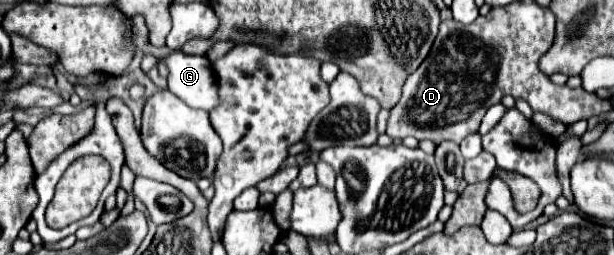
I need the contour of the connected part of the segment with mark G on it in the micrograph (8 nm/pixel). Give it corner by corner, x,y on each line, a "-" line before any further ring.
177,50
163,60
169,66
169,92
191,108
205,112
221,104
217,78
207,56
189,56

